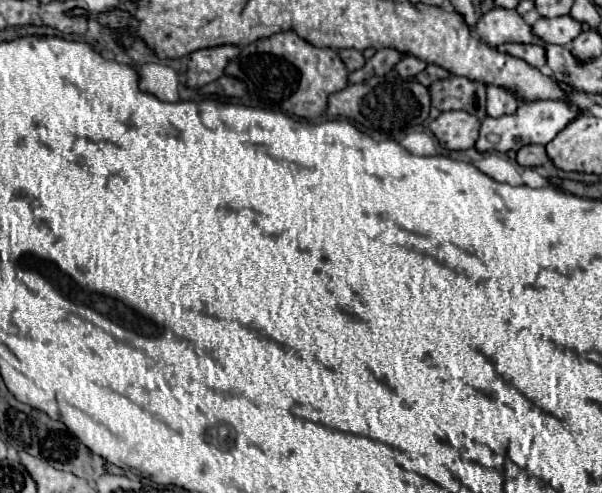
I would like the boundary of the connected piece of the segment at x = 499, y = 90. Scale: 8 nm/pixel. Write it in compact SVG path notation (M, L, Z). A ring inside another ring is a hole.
M487 85L487 115L489 117L501 117L501 115L513 113L517 105L519 105L519 99L511 89Z

